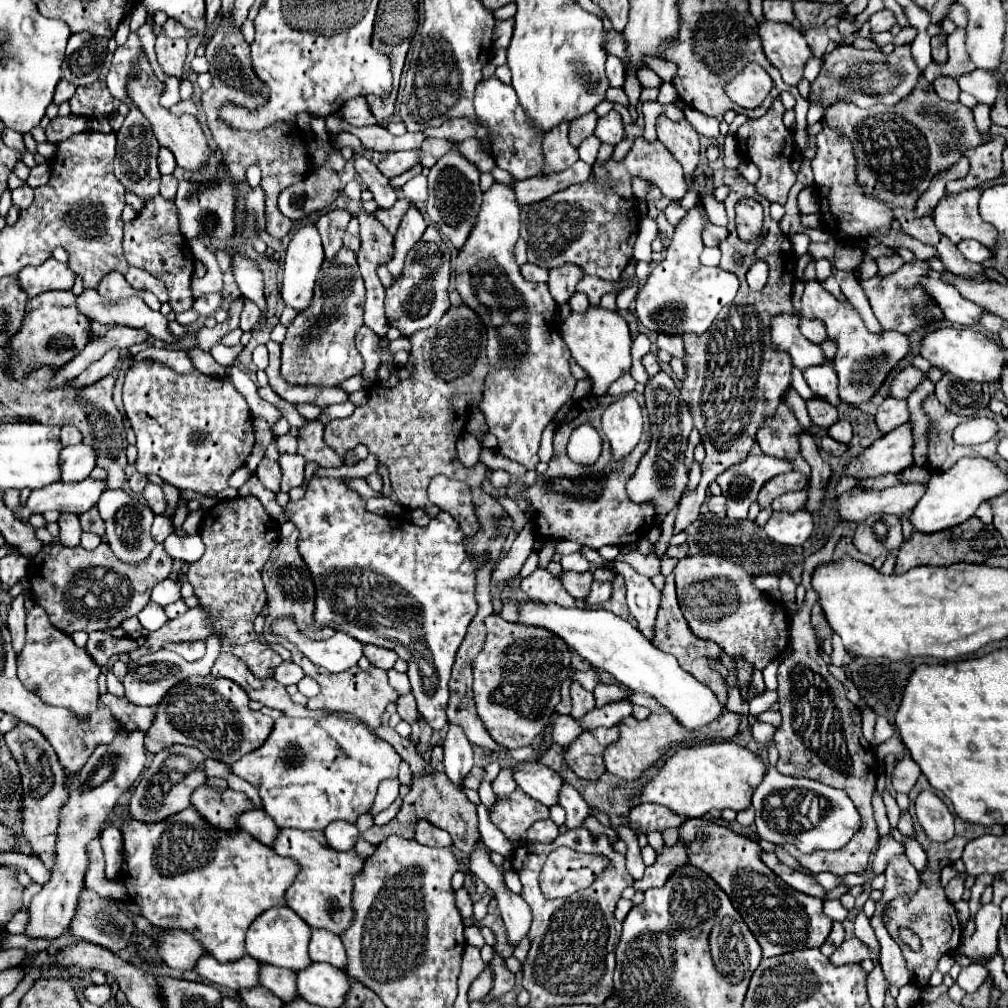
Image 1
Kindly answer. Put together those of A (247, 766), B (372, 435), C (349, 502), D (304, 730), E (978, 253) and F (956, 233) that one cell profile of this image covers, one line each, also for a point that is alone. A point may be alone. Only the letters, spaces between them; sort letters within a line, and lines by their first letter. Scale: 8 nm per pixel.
A D
B
C
E
F

